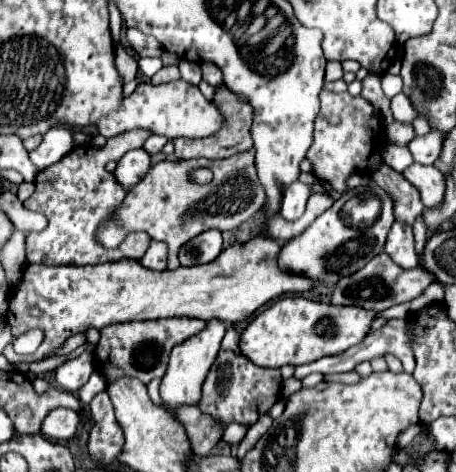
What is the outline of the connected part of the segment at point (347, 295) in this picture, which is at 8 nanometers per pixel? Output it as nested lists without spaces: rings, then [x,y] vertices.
[[[379,253],[377,257],[373,257],[373,261],[369,261],[365,265],[365,269],[343,277],[339,281],[339,285],[333,289],[333,297],[331,303],[335,305],[357,305],[363,309],[373,309],[383,311],[389,309],[397,303],[407,303],[415,297],[419,297],[431,283],[433,283],[433,275],[421,267],[413,267],[413,269],[401,269],[397,263],[393,263],[393,259],[387,253]]]

